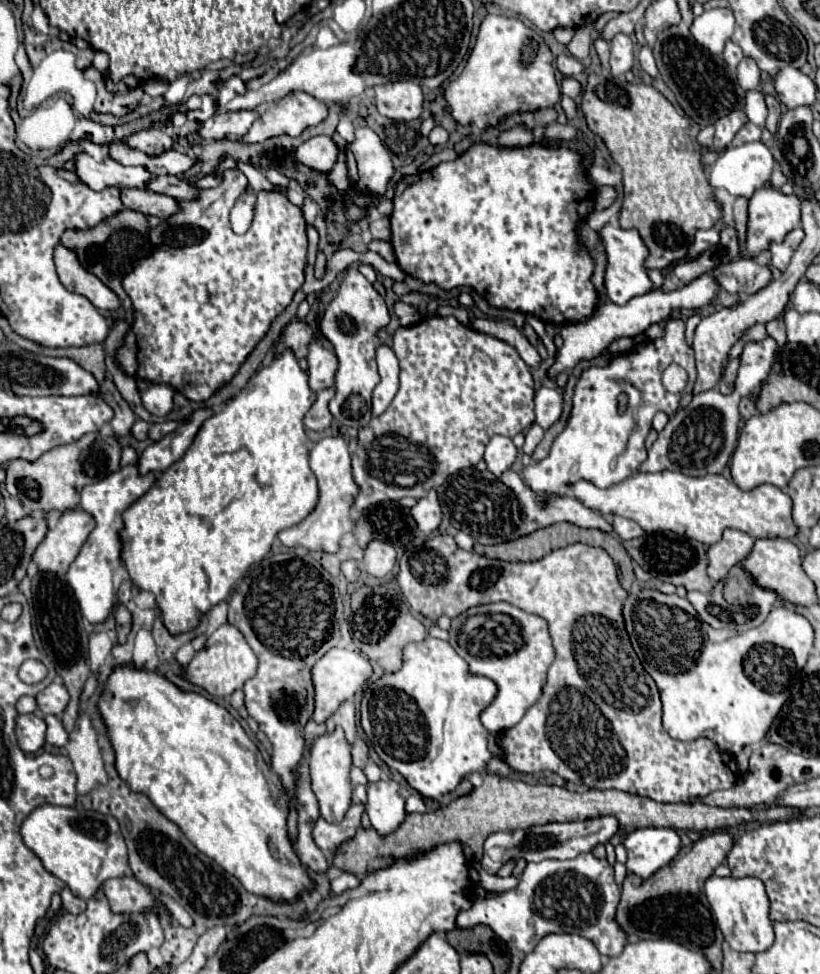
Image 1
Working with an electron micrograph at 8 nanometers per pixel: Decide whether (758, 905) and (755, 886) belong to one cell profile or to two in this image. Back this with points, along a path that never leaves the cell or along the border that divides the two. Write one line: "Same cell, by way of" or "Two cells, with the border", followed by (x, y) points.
Same cell, by way of (759, 897)

